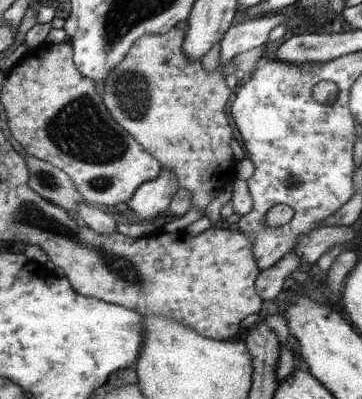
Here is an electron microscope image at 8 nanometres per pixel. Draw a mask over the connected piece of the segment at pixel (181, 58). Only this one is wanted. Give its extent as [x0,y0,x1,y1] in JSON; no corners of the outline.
[99,28,267,215]

